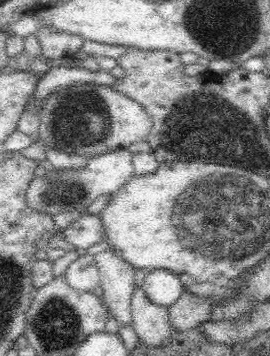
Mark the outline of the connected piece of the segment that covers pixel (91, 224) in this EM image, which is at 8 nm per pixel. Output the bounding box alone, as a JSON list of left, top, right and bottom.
[61,214,107,252]

